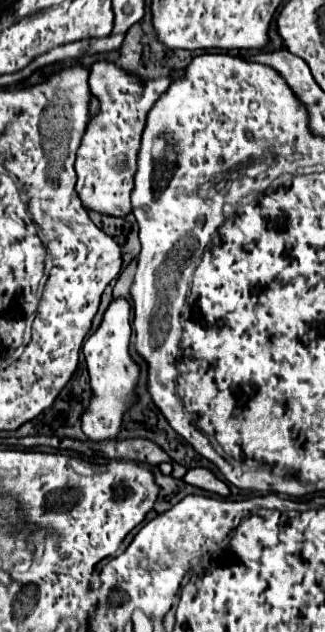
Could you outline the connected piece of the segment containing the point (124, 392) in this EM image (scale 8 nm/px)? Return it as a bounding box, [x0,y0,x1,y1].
[83,299,139,441]

